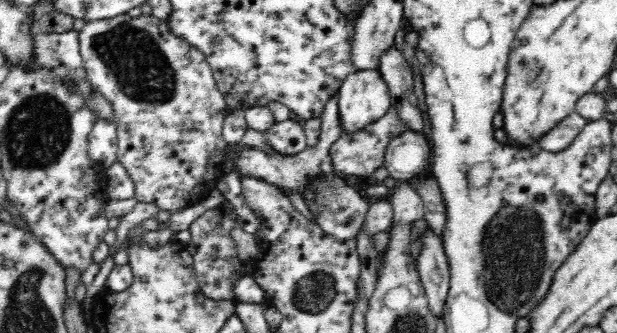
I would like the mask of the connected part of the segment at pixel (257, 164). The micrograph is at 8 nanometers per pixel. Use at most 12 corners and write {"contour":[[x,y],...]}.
{"contour":[[335,96],[313,146],[285,156],[239,141],[224,144],[223,162],[305,200],[319,178],[341,177],[331,146],[340,136]]}

